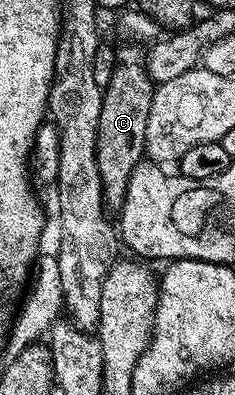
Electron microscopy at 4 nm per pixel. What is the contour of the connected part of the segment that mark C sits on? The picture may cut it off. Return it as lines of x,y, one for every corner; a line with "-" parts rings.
122,43
117,48
115,74
111,74
111,82
107,82
101,94
97,127
97,161
105,202
113,210
120,209
124,203
131,174
145,156
147,114
151,114
151,98
155,87
147,74
145,53
146,49
140,43

